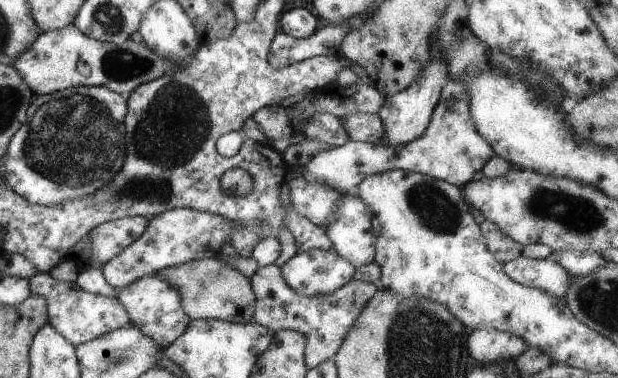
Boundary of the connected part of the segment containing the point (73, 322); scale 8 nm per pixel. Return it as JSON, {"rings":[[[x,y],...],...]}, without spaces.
{"rings":[[[39,272],[29,280],[30,292],[45,298],[47,302],[48,324],[51,324],[51,327],[59,332],[59,335],[62,335],[75,347],[107,332],[118,330],[131,322],[117,297],[103,297],[84,292],[75,284],[52,278],[48,273]]]}

